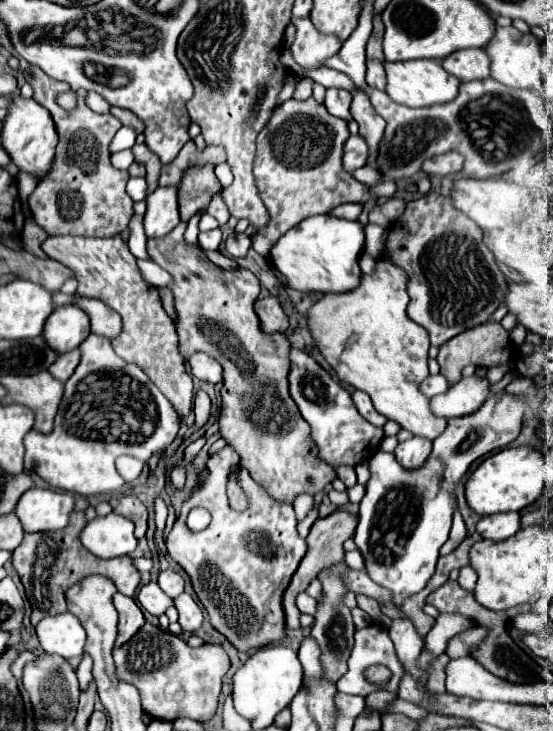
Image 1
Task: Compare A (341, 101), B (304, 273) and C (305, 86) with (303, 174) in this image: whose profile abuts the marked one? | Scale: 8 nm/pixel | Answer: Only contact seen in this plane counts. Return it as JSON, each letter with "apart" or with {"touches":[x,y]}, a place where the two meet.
{"A":{"touches":[333,114]},"B":{"touches":[292,227]},"C":{"touches":[301,100]}}

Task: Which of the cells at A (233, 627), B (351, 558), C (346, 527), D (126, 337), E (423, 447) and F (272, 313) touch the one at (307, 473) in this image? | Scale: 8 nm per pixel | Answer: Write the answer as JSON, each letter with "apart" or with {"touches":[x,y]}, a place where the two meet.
{"A":{"touches":[254,479]},"B":"apart","C":"apart","D":{"touches":[178,339]},"E":"apart","F":{"touches":[259,321]}}

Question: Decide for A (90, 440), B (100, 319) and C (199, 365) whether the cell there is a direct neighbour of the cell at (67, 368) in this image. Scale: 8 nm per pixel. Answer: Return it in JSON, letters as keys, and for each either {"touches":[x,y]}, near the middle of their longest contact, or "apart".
{"A":{"touches":[76,366]},"B":"apart","C":"apart"}

